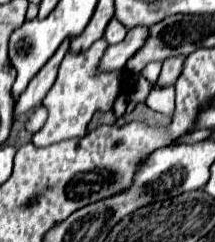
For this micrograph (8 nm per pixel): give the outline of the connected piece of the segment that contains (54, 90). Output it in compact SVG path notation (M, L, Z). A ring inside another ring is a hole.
M102 38L102 40L94 42L88 50L82 50L82 52L70 50L64 56L60 70L58 70L58 78L56 78L54 86L50 88L50 92L46 94L46 98L42 100L42 106L46 106L46 110L48 110L48 120L46 120L44 128L38 134L34 134L30 140L36 148L44 148L54 142L68 140L68 138L86 136L86 128L88 128L94 112L112 110L116 98L132 86L132 74L128 74L126 70L122 70L122 72L100 72L98 70L100 58L104 56L106 48L108 48L108 44Z

